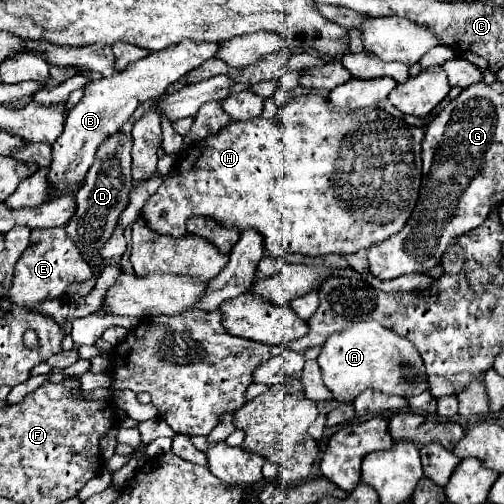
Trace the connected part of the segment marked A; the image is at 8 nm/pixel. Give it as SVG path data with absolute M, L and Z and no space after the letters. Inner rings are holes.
M377 321L355 323L343 331L333 333L321 345L317 363L323 371L323 383L337 401L353 401L365 389L377 389L387 395L411 397L423 393L427 387L425 365L419 351L405 337L385 329Z

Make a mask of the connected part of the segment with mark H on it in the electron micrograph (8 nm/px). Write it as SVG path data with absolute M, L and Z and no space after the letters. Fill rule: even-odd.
M307 93L301 97L291 99L281 107L281 111L273 119L249 119L249 121L231 121L217 133L205 137L203 141L193 145L193 156L185 152L177 163L177 171L171 173L159 187L155 195L149 197L145 203L141 217L145 219L147 227L159 235L185 235L185 221L189 217L211 217L225 227L233 227L239 233L245 229L257 229L257 233L265 239L267 255L281 259L287 253L301 253L305 257L323 257L323 255L347 255L357 253L361 249L371 249L377 243L383 243L391 235L399 233L399 229L411 217L417 197L419 197L419 183L421 183L421 141L423 129L407 125L403 119L389 115L385 109L373 109L371 113L337 113L329 109L329 103L319 93Z

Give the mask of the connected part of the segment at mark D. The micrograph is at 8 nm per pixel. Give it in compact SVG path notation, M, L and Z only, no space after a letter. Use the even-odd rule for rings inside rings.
M115 133L97 149L95 163L91 165L83 185L75 193L75 213L67 223L71 227L73 243L77 245L77 249L81 251L81 257L91 265L91 269L97 277L101 277L101 273L103 273L101 263L105 261L99 255L99 251L105 247L113 229L117 227L121 211L129 205L129 191L131 191L131 185L133 185L131 145L133 145L133 141L129 137L123 137L121 133Z

